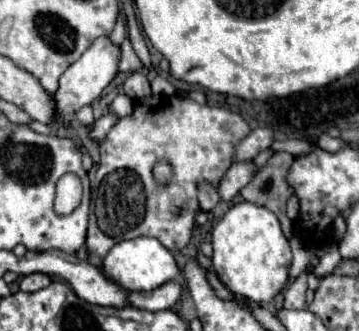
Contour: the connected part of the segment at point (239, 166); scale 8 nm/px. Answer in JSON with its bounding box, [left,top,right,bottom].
[217,161,257,201]

